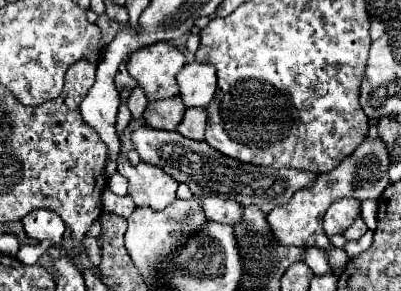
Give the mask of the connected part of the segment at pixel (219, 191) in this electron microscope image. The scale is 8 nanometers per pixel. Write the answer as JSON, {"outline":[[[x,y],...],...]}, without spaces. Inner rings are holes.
{"outline":[[[141,127],[131,135],[133,145],[139,157],[145,163],[161,167],[167,175],[171,175],[179,183],[187,183],[195,197],[225,197],[233,199],[241,205],[257,205],[263,213],[273,211],[279,205],[285,205],[291,195],[301,189],[309,187],[315,181],[315,173],[297,171],[297,169],[273,169],[273,167],[255,167],[251,163],[243,163],[231,159],[213,147],[207,141],[191,141],[177,131],[161,131]]]}

